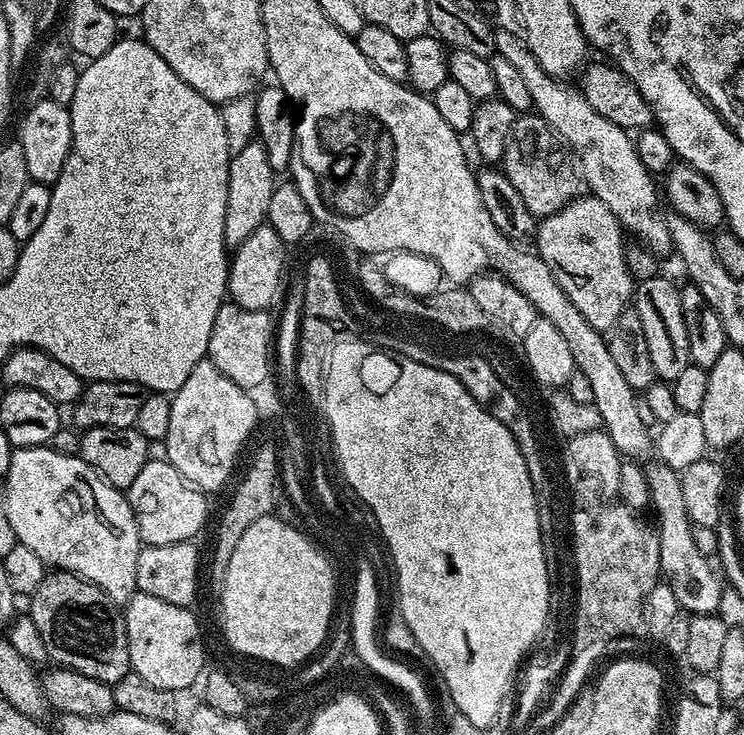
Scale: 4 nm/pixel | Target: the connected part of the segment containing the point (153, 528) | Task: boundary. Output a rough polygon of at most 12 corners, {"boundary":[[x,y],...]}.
{"boundary":[[167,458],[126,490],[144,544],[205,531],[209,506]]}

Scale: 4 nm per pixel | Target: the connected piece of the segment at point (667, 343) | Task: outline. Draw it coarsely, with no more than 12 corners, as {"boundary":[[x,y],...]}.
{"boundary":[[639,281],[634,307],[661,381],[692,363],[680,288]]}

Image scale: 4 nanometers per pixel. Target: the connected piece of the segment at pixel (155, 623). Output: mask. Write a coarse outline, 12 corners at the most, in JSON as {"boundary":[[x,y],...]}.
{"boundary":[[137,590],[122,611],[131,671],[177,694],[205,671],[191,607]]}

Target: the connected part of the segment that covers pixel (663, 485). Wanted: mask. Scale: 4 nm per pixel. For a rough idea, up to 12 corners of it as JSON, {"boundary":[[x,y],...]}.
{"boundary":[[644,468],[660,575],[685,613],[719,611],[723,581],[694,543],[680,472]]}

